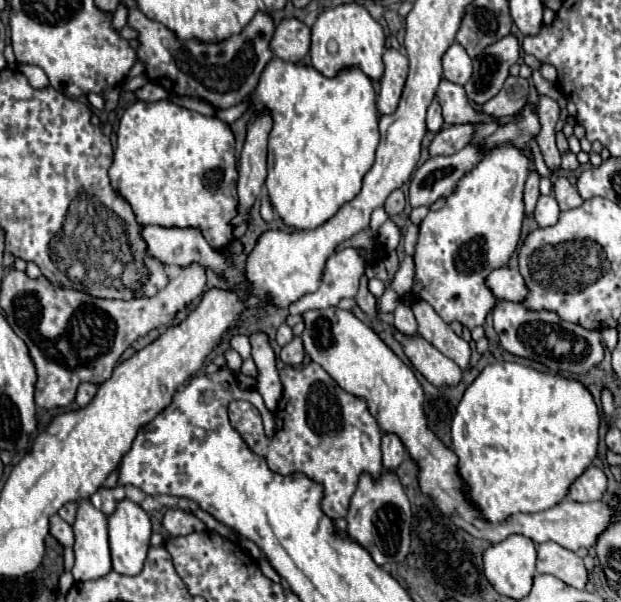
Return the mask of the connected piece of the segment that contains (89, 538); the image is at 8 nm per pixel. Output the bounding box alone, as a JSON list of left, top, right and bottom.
[75,501,113,581]

